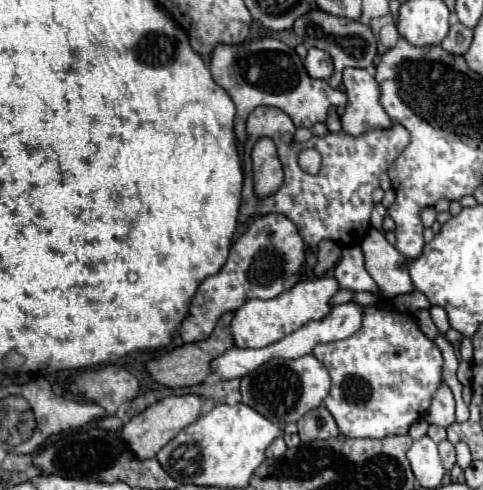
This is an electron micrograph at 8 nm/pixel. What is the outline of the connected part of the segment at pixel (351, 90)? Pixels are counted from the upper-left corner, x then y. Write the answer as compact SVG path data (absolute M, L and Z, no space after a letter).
M344 69L344 87L348 103L342 115L342 129L350 135L362 135L374 127L390 127L392 121L380 105L380 91L368 69Z

